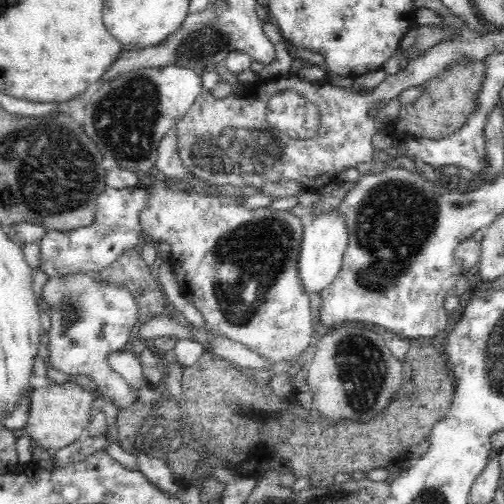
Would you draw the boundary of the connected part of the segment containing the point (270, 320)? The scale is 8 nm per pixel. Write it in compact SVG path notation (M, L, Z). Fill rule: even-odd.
M158 181L148 187L150 198L146 198L147 206L144 207L139 215L139 222L143 230L148 234L151 241L156 243L168 242L171 246L171 256L168 261L171 265L171 271L174 279L178 282L181 297L194 304L199 313L205 320L205 326L211 332L219 332L232 342L239 342L252 352L257 352L264 358L271 358L271 362L280 362L282 360L295 361L306 348L316 341L313 334L312 320L310 313L310 299L306 291L302 289L302 279L298 279L299 266L298 255L300 252L301 238L303 235L303 226L305 219L299 219L288 211L270 211L270 208L258 208L257 210L248 210L238 203L234 197L202 197L194 193L178 193L166 187L165 182Z

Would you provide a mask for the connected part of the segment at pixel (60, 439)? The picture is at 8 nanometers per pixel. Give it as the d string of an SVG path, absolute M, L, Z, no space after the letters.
M74 382L50 384L50 388L39 387L31 392L28 422L23 433L28 435L40 448L50 453L57 451L78 438L85 437L91 422L90 408L92 408L93 394Z

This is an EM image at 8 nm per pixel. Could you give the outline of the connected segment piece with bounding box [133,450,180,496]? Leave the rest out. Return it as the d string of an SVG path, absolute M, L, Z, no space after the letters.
M136 451L133 455L138 468L142 470L145 477L158 487L158 490L164 490L167 494L176 496L180 486L176 482L174 473L166 466L166 463L160 458L151 458L147 452Z

